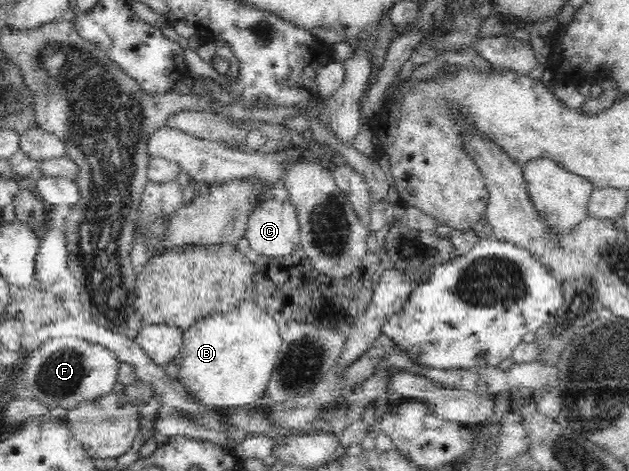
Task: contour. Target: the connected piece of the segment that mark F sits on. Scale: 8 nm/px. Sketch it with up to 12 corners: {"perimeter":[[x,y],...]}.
{"perimeter":[[68,337],[21,372],[28,395],[69,410],[112,391],[120,359]]}

